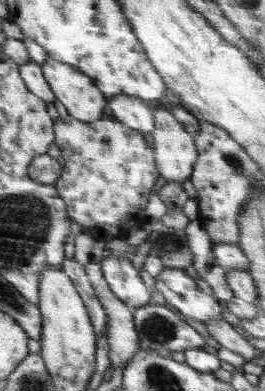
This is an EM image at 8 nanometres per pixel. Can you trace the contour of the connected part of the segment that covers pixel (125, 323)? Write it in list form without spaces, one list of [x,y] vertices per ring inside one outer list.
[[[90,262],[84,264],[84,267],[96,297],[108,316],[107,342],[110,366],[125,367],[141,348],[139,332],[136,330],[136,309],[113,294],[108,281],[104,278],[101,263]]]

